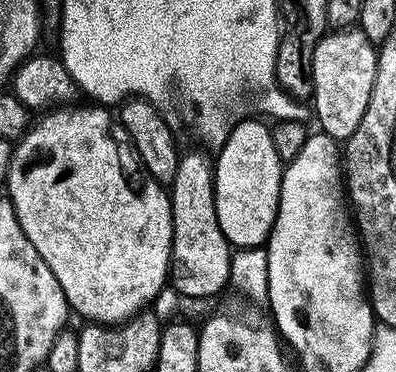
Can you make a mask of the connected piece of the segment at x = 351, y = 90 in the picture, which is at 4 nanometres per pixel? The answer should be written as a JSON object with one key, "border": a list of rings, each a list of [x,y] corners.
{"border":[[[355,26],[346,31],[328,31],[315,51],[310,53],[309,79],[311,96],[315,100],[313,116],[319,119],[318,127],[321,131],[337,142],[345,142],[351,137],[365,114],[365,106],[369,106],[369,94],[373,94],[376,59],[376,45],[365,38],[365,34]]]}

